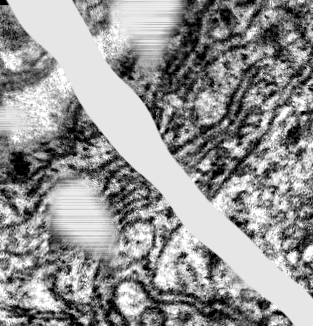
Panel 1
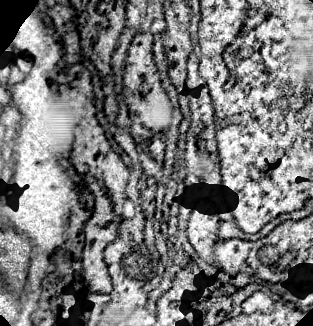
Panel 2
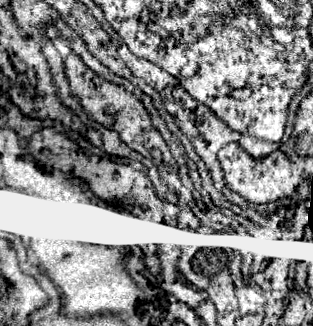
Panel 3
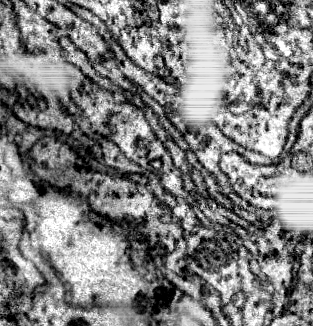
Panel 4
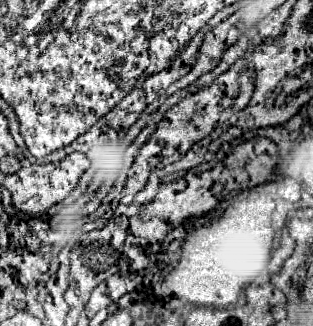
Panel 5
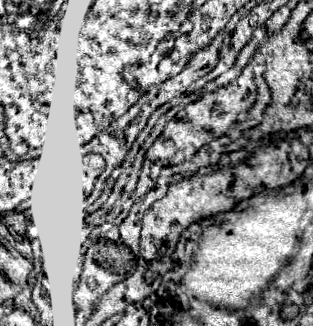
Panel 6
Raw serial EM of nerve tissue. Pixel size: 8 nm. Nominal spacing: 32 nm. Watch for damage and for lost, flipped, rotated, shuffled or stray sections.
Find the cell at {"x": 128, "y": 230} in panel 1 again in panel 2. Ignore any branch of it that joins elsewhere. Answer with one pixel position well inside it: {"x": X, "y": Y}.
{"x": 235, "y": 257}

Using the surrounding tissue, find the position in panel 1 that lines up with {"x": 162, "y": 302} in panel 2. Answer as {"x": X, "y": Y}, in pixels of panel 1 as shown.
{"x": 45, "y": 275}

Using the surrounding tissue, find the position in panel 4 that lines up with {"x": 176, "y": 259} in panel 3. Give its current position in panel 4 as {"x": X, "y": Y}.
{"x": 177, "y": 252}

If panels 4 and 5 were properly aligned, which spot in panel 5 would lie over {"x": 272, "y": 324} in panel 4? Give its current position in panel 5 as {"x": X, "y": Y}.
{"x": 40, "y": 324}

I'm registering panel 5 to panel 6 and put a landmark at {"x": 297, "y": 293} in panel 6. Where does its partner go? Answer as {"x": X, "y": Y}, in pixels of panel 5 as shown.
{"x": 278, "y": 291}

